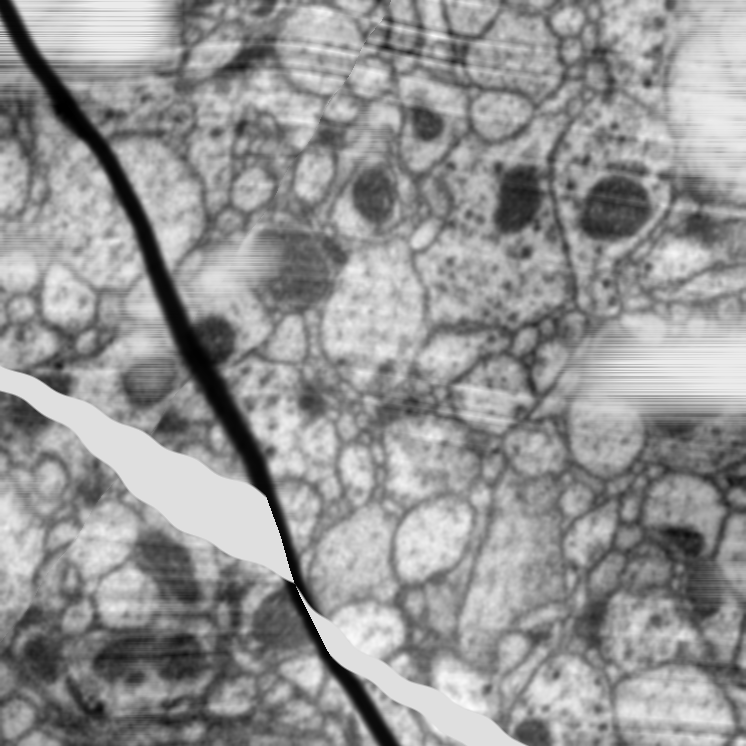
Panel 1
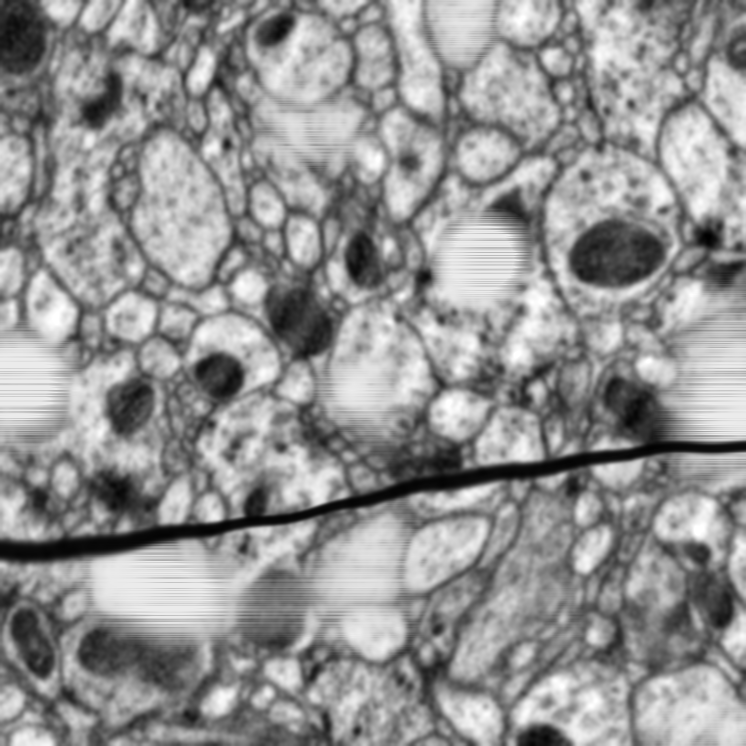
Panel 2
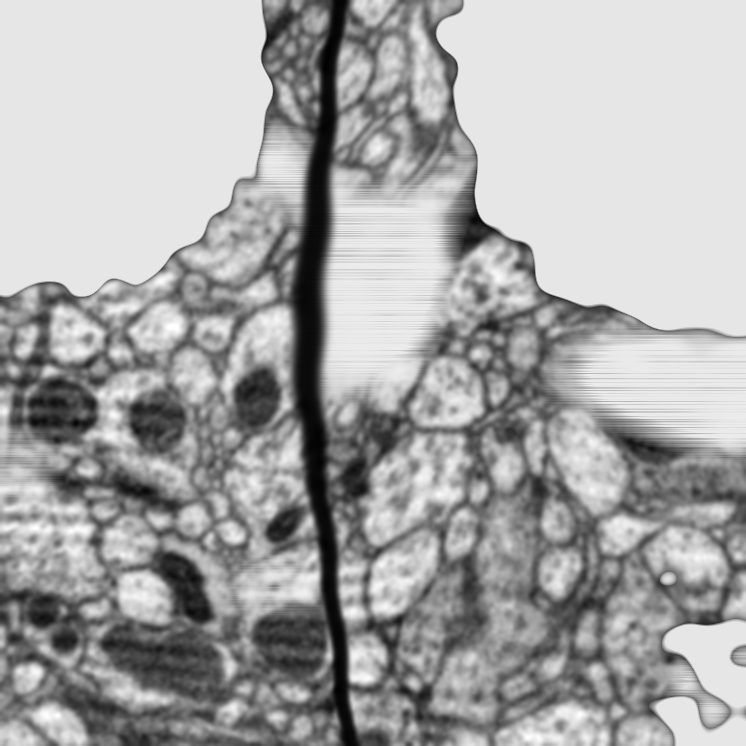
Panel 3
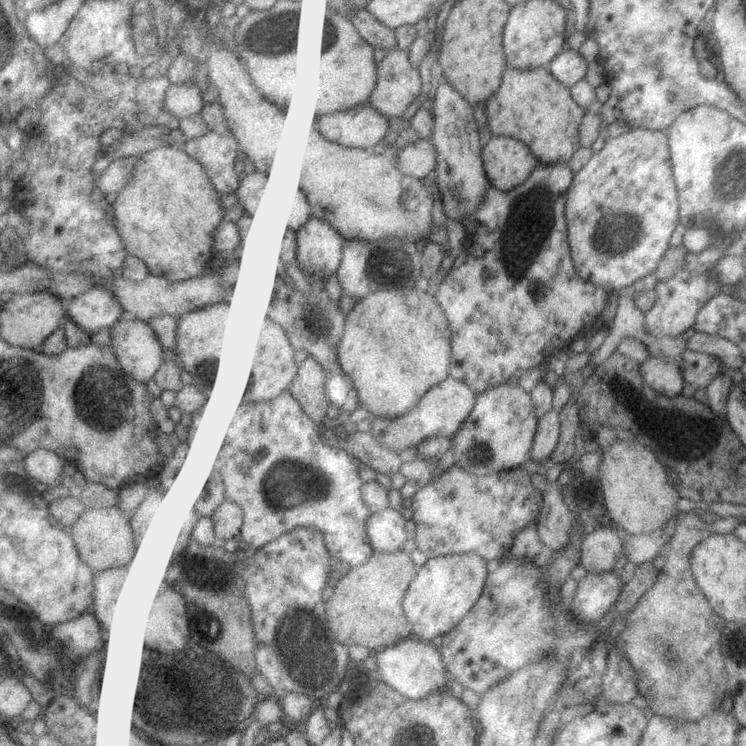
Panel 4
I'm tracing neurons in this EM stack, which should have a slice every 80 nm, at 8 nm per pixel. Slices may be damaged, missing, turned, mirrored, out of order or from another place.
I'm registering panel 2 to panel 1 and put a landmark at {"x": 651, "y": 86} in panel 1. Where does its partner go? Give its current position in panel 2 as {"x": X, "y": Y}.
{"x": 643, "y": 140}

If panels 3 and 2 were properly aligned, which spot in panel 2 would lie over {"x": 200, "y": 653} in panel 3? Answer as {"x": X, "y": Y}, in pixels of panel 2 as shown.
{"x": 185, "y": 648}

